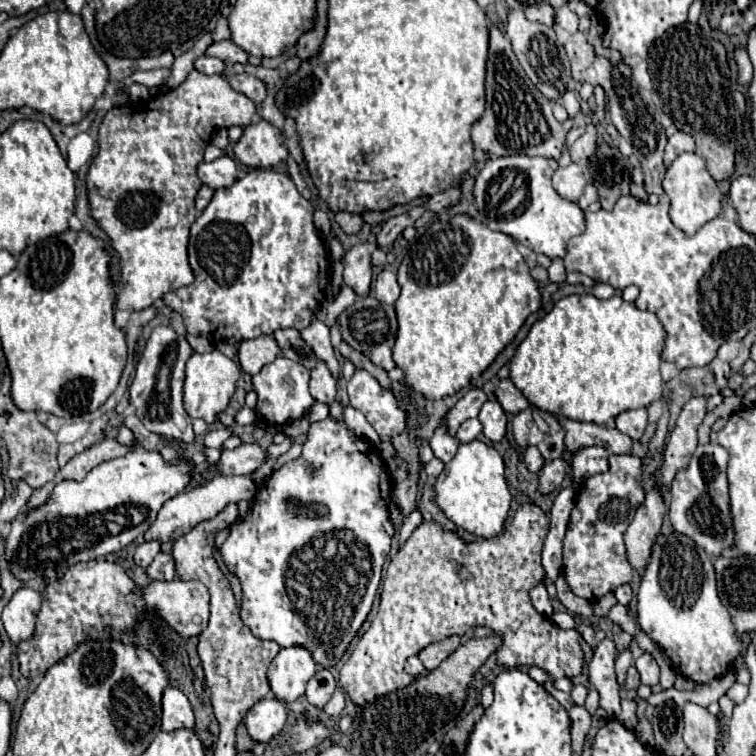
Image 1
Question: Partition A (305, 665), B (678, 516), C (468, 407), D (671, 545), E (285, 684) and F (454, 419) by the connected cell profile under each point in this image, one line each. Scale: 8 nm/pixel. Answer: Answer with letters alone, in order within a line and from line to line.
A E
B
C F
D

